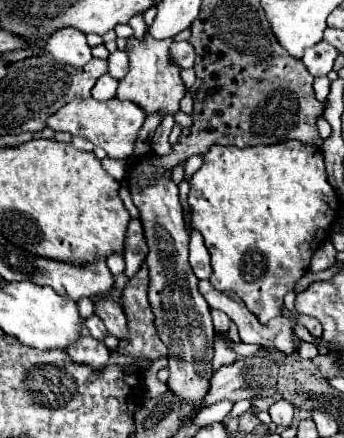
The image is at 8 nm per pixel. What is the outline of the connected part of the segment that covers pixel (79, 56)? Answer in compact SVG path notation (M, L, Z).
M59 28L45 42L45 50L59 62L71 64L75 68L85 66L93 56L85 40L85 34L75 32L75 28Z

